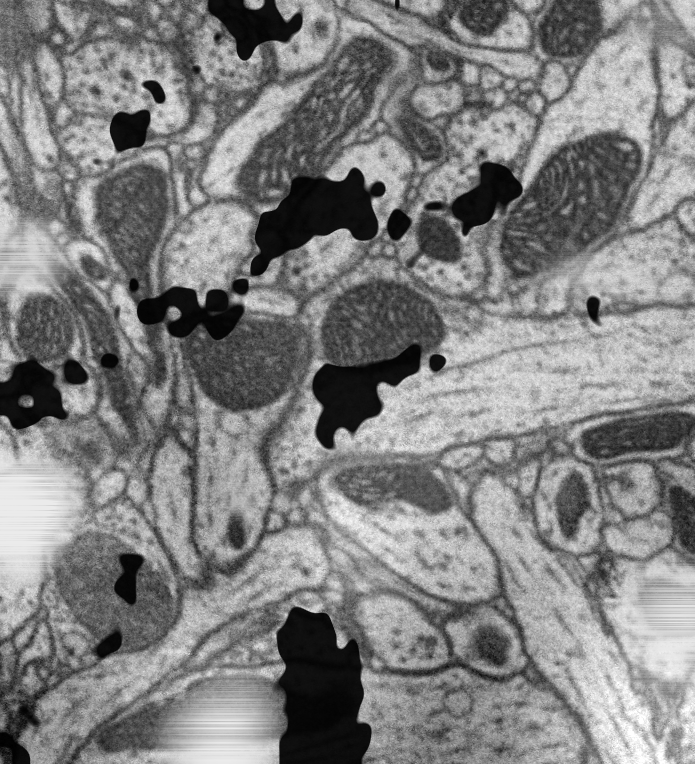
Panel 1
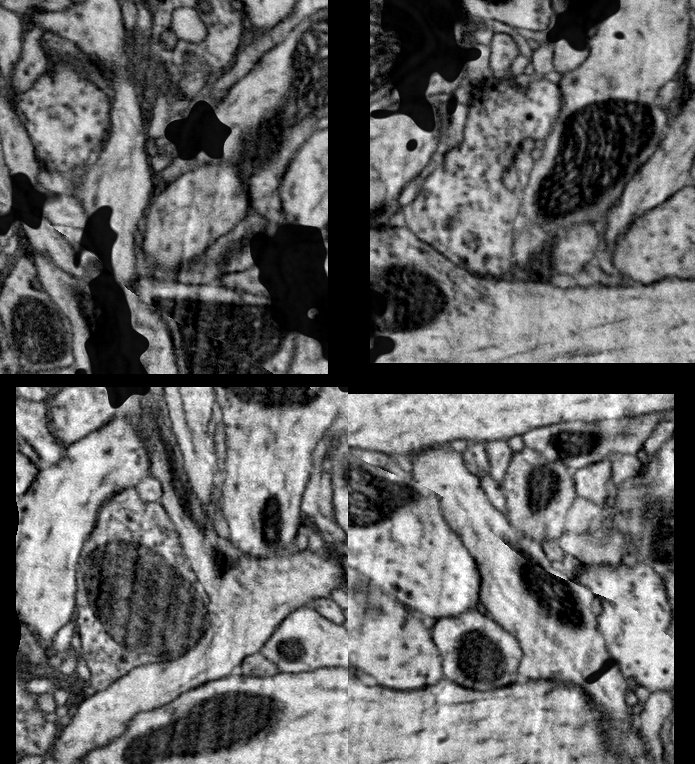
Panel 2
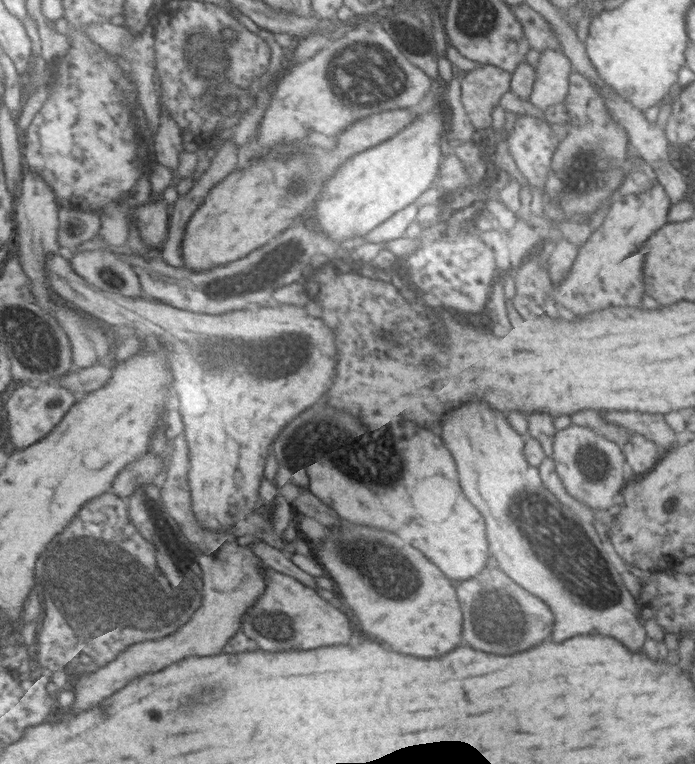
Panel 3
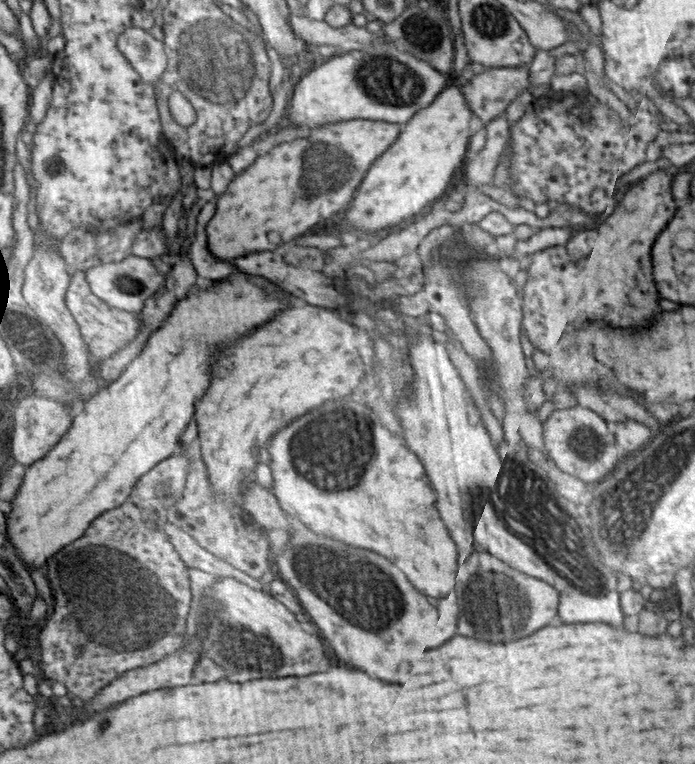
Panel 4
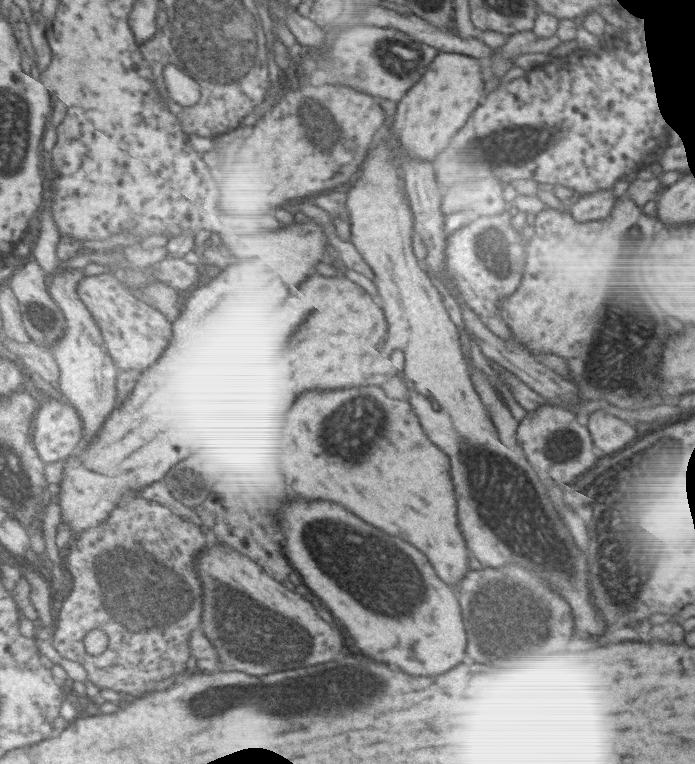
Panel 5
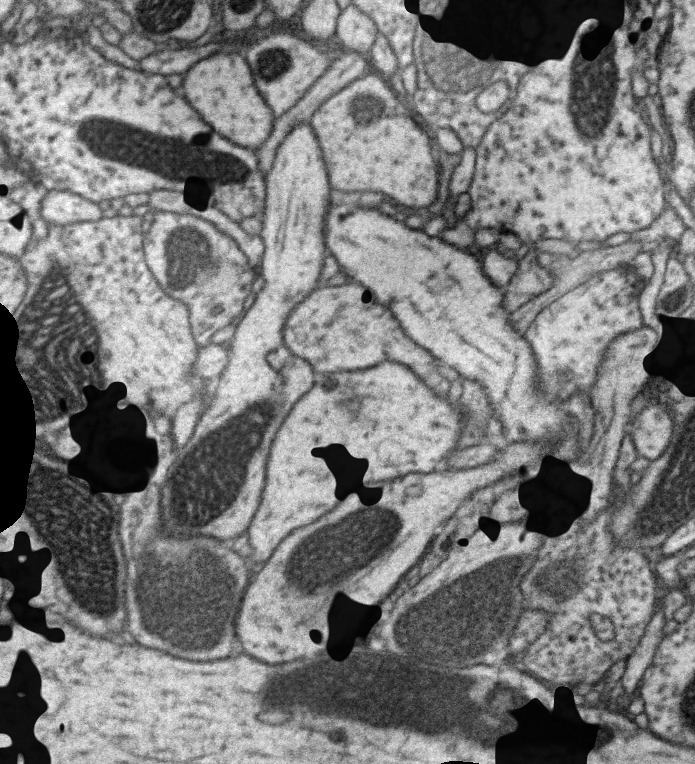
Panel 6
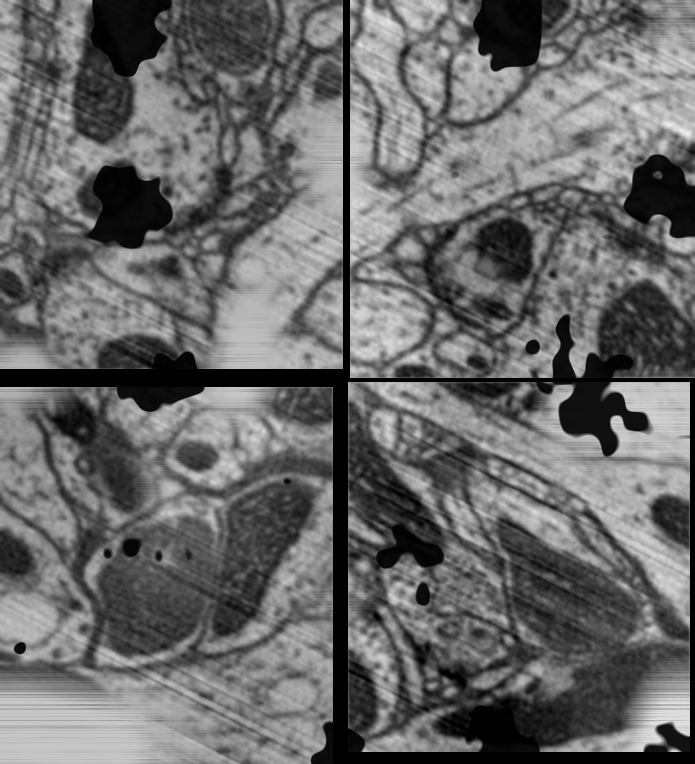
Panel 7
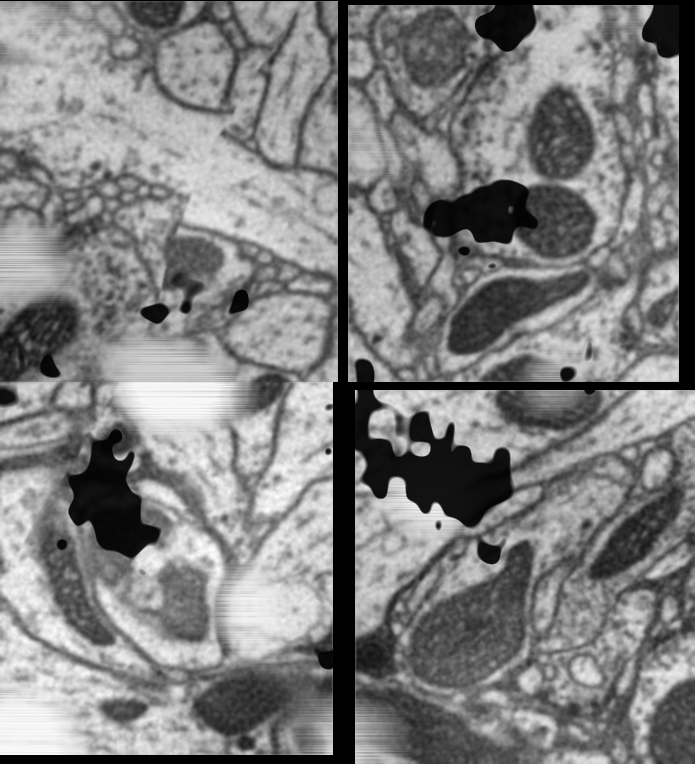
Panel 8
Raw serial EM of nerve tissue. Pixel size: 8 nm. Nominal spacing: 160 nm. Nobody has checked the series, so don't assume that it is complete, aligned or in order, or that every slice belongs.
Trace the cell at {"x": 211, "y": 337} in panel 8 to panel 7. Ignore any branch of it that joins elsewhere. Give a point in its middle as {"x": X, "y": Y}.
{"x": 461, "y": 350}

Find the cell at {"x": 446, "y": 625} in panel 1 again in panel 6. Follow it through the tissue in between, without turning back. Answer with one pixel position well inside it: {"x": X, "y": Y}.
{"x": 183, "y": 594}

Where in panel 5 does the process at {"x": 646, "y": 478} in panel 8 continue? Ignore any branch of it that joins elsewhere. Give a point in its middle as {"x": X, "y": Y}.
{"x": 59, "y": 429}

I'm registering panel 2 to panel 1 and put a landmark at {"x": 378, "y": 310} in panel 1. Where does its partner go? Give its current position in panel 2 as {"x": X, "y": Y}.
{"x": 387, "y": 283}

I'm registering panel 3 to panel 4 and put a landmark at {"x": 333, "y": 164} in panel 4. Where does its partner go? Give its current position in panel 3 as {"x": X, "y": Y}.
{"x": 327, "y": 157}

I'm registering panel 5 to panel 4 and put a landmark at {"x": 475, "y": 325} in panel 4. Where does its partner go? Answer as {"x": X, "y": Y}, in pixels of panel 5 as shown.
{"x": 470, "y": 299}

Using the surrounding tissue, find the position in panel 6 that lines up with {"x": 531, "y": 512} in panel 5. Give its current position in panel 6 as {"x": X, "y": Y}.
{"x": 176, "y": 503}

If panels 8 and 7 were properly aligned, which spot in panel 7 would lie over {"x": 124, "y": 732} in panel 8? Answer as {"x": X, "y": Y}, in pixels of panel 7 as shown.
{"x": 188, "y": 735}

